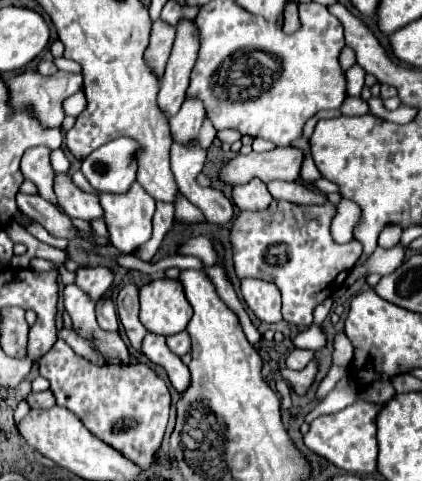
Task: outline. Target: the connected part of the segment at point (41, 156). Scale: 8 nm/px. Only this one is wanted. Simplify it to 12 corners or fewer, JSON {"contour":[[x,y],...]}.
{"contour":[[47,146],[23,154],[21,172],[39,194],[57,206]]}

